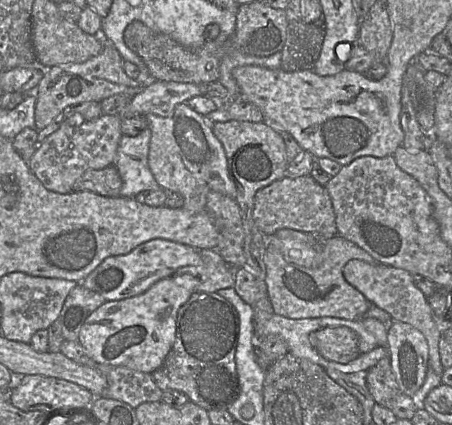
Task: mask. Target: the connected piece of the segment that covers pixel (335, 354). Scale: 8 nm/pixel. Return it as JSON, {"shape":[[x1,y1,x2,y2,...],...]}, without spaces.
{"shape":[[346,326,326,327,309,335,313,348,326,360,349,363,360,356,359,337]]}

